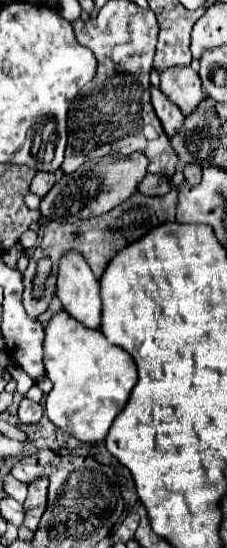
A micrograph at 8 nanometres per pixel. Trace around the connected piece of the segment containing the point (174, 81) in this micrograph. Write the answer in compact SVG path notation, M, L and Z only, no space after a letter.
M167 68L161 72L161 92L179 106L183 116L193 114L203 100L201 80L191 68Z

